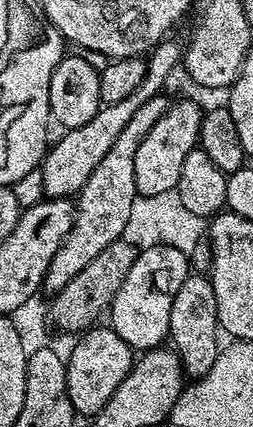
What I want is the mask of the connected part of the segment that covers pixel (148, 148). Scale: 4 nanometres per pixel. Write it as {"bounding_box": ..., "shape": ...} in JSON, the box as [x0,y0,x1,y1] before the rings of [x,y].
{"bounding_box":[133,101,204,195],"shape":[[[172,101],[168,105],[165,116],[161,116],[161,120],[149,128],[149,136],[145,136],[145,140],[141,140],[141,148],[137,148],[137,156],[133,160],[136,195],[160,195],[161,192],[169,192],[178,187],[185,156],[189,156],[189,152],[199,145],[204,113],[204,107],[199,107],[195,102]]]}

